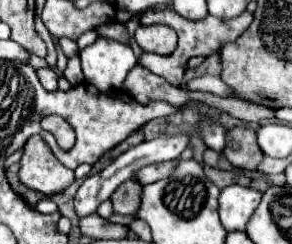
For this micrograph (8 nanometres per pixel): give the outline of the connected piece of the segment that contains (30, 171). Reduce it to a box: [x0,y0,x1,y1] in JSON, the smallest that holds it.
[19,136,73,194]

